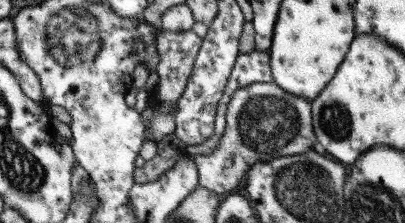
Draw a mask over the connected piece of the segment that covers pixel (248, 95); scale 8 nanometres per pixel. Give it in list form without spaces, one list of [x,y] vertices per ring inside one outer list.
[[[274,82],[250,83],[238,89],[228,103],[226,127],[214,151],[192,157],[198,185],[214,193],[226,193],[238,187],[254,164],[306,153],[318,142],[312,129],[310,103],[298,95],[290,95]]]

